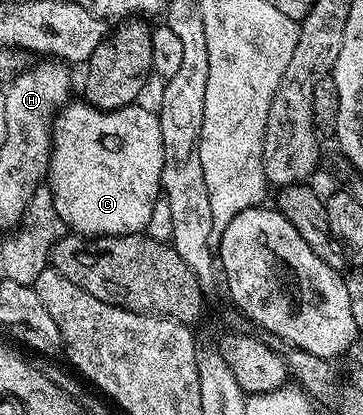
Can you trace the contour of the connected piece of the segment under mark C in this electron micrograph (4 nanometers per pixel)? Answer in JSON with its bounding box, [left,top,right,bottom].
[48,102,164,238]

